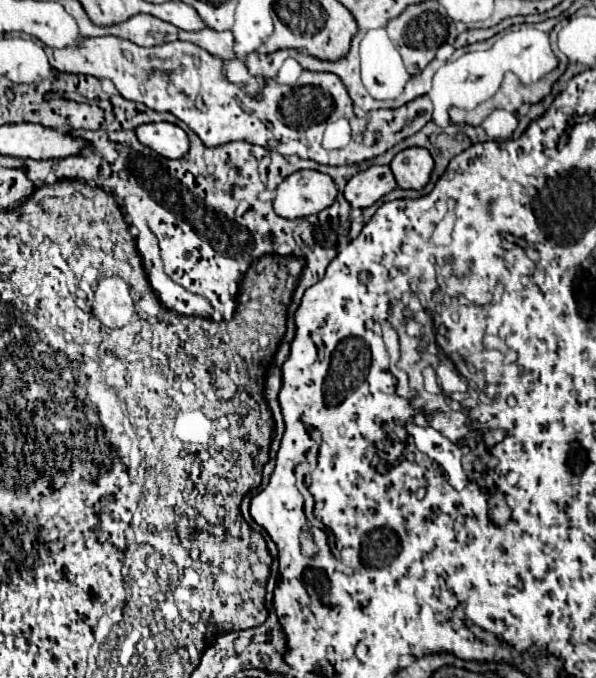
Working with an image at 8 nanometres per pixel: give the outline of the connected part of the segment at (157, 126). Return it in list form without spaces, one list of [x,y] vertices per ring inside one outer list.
[[[151,122],[151,124],[141,124],[135,130],[137,138],[141,144],[149,146],[157,154],[177,160],[183,158],[189,152],[189,138],[187,134],[169,122]]]

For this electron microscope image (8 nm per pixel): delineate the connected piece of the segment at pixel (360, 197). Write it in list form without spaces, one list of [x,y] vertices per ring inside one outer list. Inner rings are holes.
[[[371,166],[355,174],[345,186],[345,200],[353,208],[367,208],[375,204],[381,196],[389,194],[395,188],[395,178],[389,166]]]

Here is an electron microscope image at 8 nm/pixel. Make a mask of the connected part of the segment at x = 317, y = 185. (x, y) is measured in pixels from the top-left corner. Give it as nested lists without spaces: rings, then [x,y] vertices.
[[[297,170],[275,190],[275,214],[287,220],[317,214],[333,204],[337,196],[335,182],[315,170]]]

